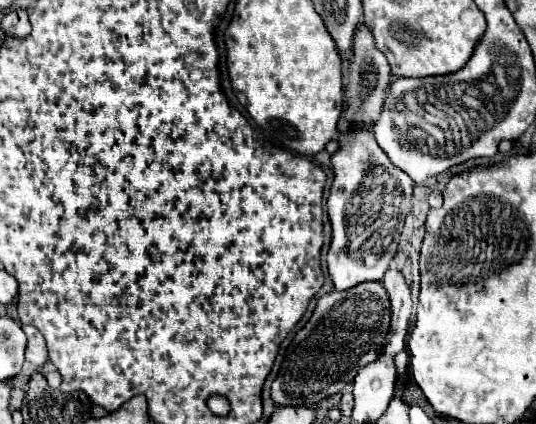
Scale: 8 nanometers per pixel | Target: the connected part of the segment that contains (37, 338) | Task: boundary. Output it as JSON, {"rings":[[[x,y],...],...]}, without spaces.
{"rings":[[[25,325],[23,327],[25,335],[27,335],[27,351],[25,351],[25,359],[29,363],[33,363],[35,367],[41,367],[47,361],[47,347],[45,347],[45,339],[39,333],[39,329],[35,329],[33,325]]]}

